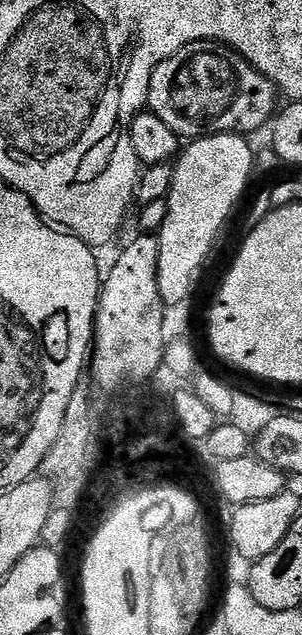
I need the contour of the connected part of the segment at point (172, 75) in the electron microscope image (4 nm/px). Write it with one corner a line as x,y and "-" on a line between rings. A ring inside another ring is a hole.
207,41
188,45
159,63
150,78
148,107
175,135
193,141
205,135
258,131
275,118
278,99
278,88
243,55
217,41

